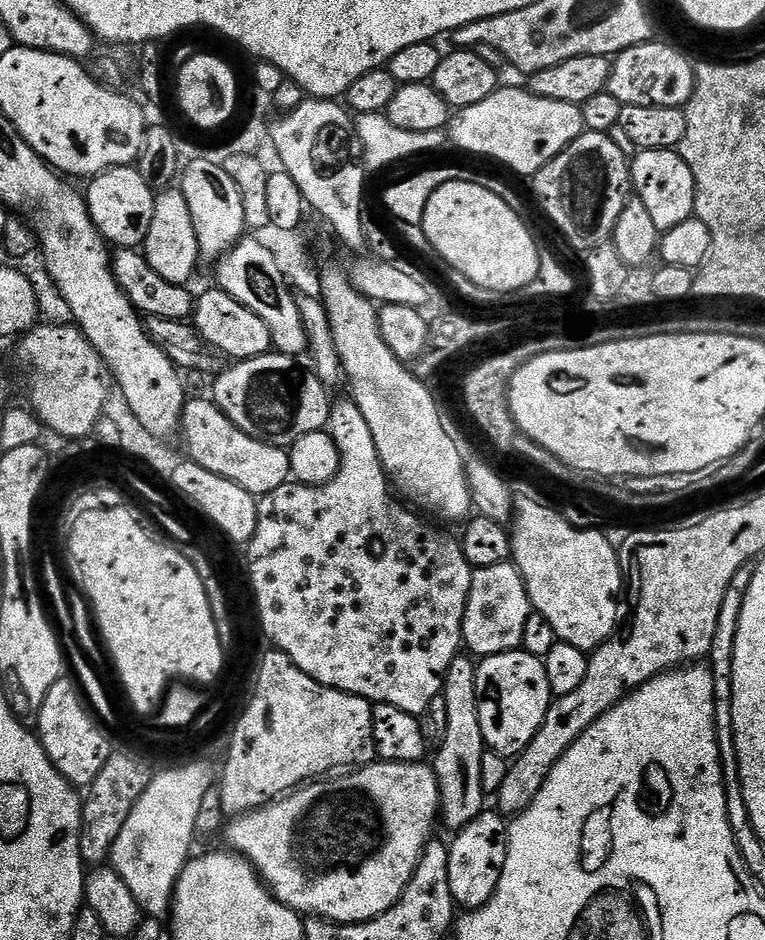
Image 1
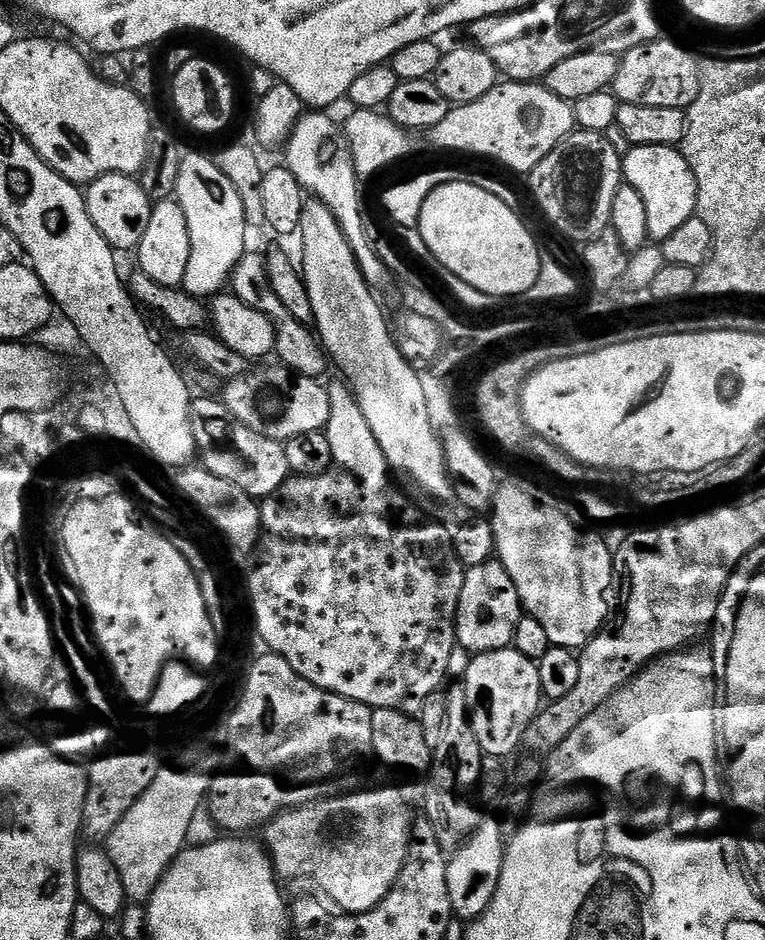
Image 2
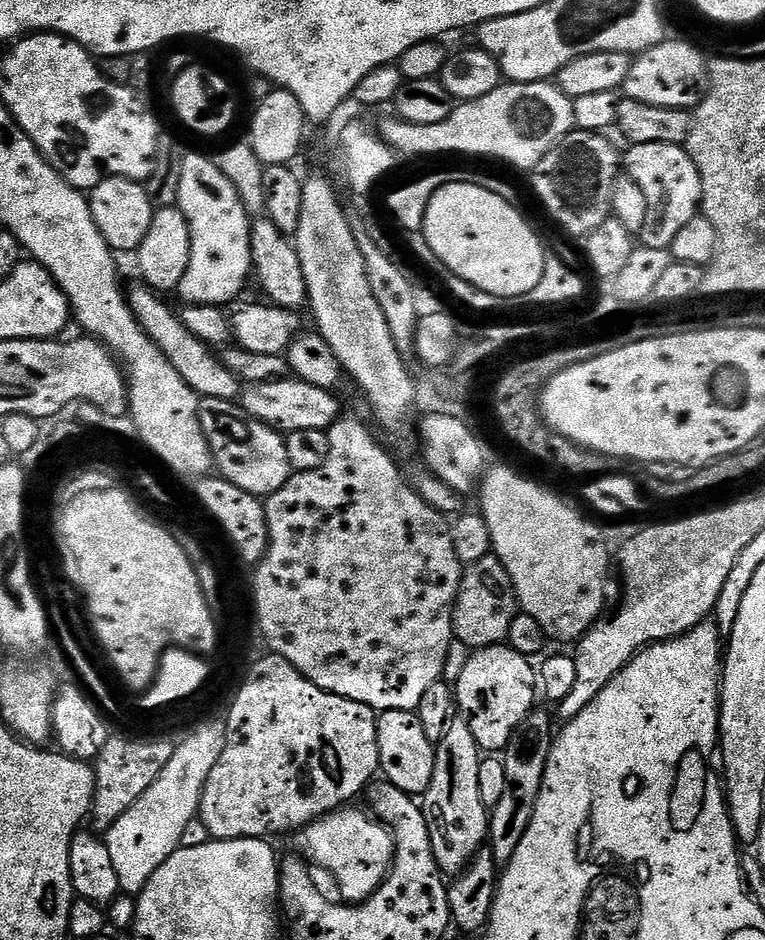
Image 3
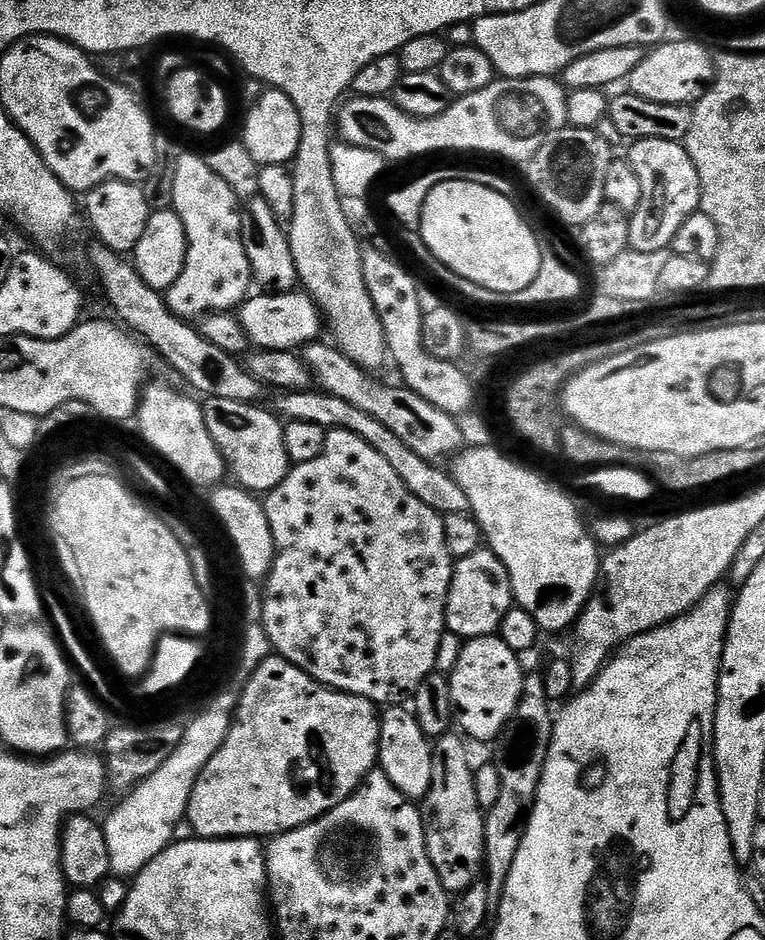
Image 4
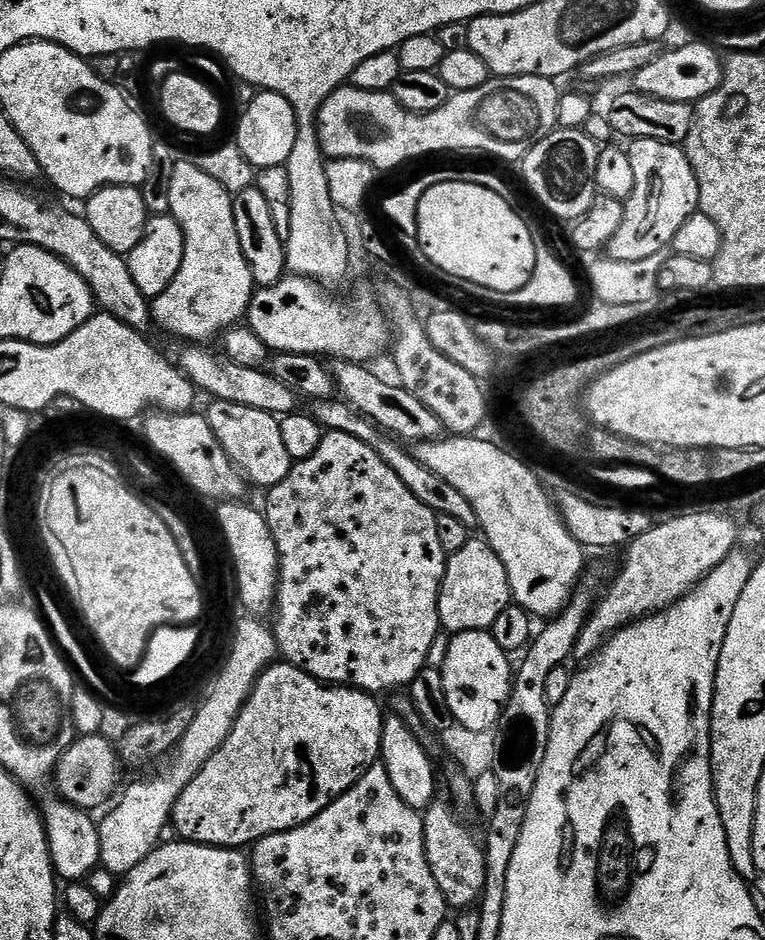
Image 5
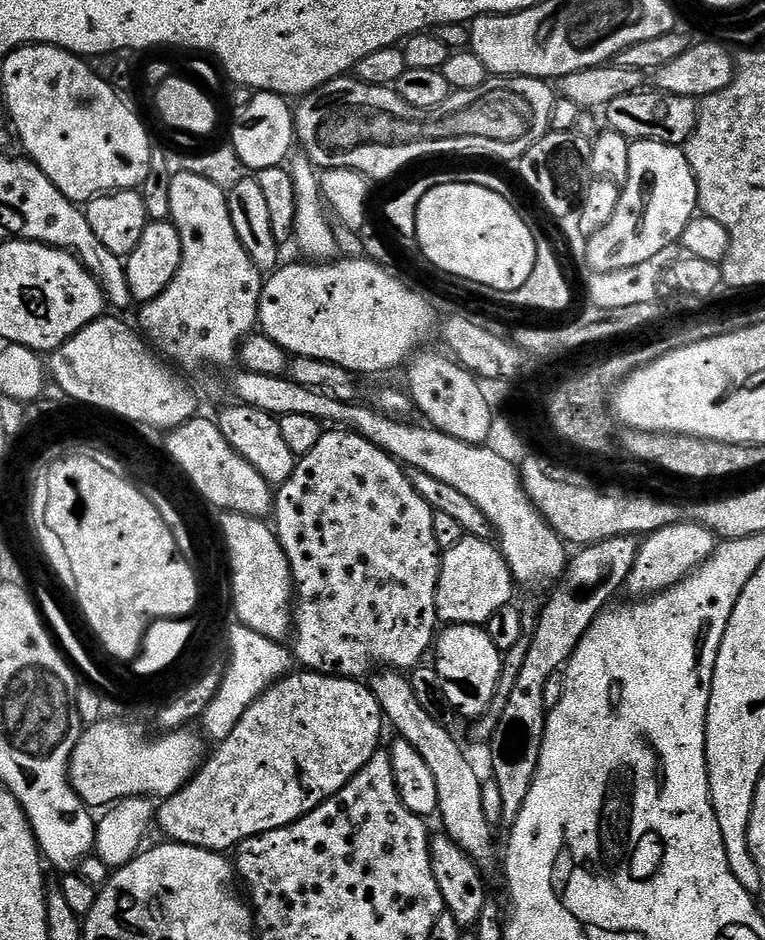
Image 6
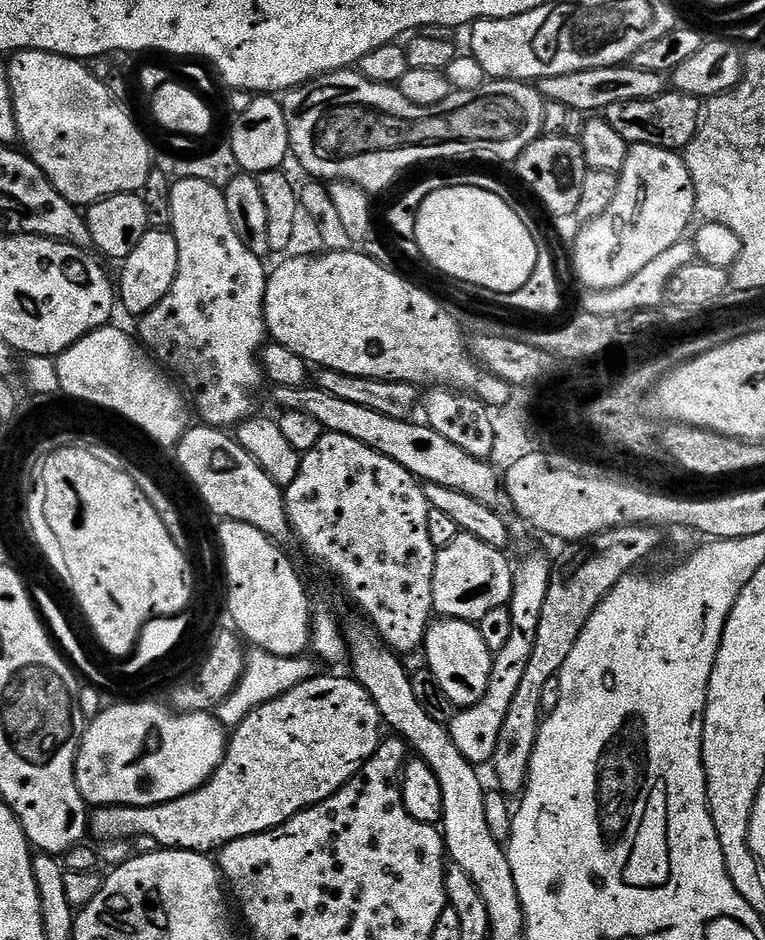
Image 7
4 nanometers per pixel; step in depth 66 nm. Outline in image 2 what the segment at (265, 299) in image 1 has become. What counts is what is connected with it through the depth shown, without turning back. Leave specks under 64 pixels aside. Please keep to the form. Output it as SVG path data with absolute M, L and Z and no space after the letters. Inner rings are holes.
M252 254L243 256L232 272L230 288L234 295L246 306L250 306L272 319L274 325L274 356L279 363L303 376L323 377L323 372L330 368L330 357L325 352L324 345L320 343L315 331L309 325L298 322L290 314L290 310L286 310L286 306L282 306L282 302L278 302L278 294L274 294L274 290L270 286L268 262L263 255L261 257L252 256Z

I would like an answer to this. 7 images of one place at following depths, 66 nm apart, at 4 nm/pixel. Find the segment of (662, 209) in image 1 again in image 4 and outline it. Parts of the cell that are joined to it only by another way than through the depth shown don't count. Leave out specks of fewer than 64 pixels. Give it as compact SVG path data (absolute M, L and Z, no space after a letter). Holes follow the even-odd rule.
M650 138L637 140L626 153L626 159L638 174L638 183L642 185L642 202L630 214L630 240L628 247L633 252L657 252L671 245L674 234L678 234L678 226L693 216L700 206L700 179L698 170L694 170L694 162L679 140L663 140Z

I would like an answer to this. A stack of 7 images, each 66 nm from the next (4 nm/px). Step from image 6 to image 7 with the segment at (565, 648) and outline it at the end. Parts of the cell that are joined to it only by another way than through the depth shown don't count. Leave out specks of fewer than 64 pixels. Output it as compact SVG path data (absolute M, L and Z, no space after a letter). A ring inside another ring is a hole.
M639 524L611 528L589 536L571 545L568 557L555 565L550 590L546 590L546 602L542 605L542 619L538 622L538 638L534 642L534 650L530 654L530 666L526 666L526 675L522 677L518 691L514 694L514 702L510 702L510 711L502 721L502 731L498 733L498 746L494 746L494 754L490 768L496 771L499 791L509 798L516 798L524 791L528 782L530 758L534 754L536 739L540 733L542 713L539 708L541 693L546 682L559 677L562 662L566 662L570 650L574 650L574 642L578 642L578 634L582 634L582 626L590 622L590 614L606 598L624 576L629 575L647 556L652 556L660 548L666 536L665 529L654 524Z

